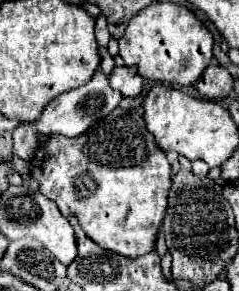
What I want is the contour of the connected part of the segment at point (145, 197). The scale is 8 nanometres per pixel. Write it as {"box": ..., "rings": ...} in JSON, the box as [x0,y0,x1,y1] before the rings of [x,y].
{"box":[31,106,171,258],"rings":[[[137,106],[137,108],[115,108],[109,116],[105,116],[103,120],[95,122],[91,128],[87,128],[81,136],[77,138],[67,138],[67,136],[51,136],[39,150],[37,154],[33,156],[31,160],[31,176],[39,182],[39,190],[51,198],[63,216],[77,216],[83,232],[99,246],[111,250],[111,252],[117,252],[121,256],[127,256],[127,258],[137,258],[137,256],[143,256],[147,252],[151,252],[155,248],[155,236],[159,232],[159,226],[161,226],[161,220],[165,216],[165,210],[167,210],[167,194],[169,194],[169,188],[171,188],[171,164],[167,162],[165,158],[165,152],[157,146],[153,134],[145,128],[145,120],[143,120],[143,108]]]}

